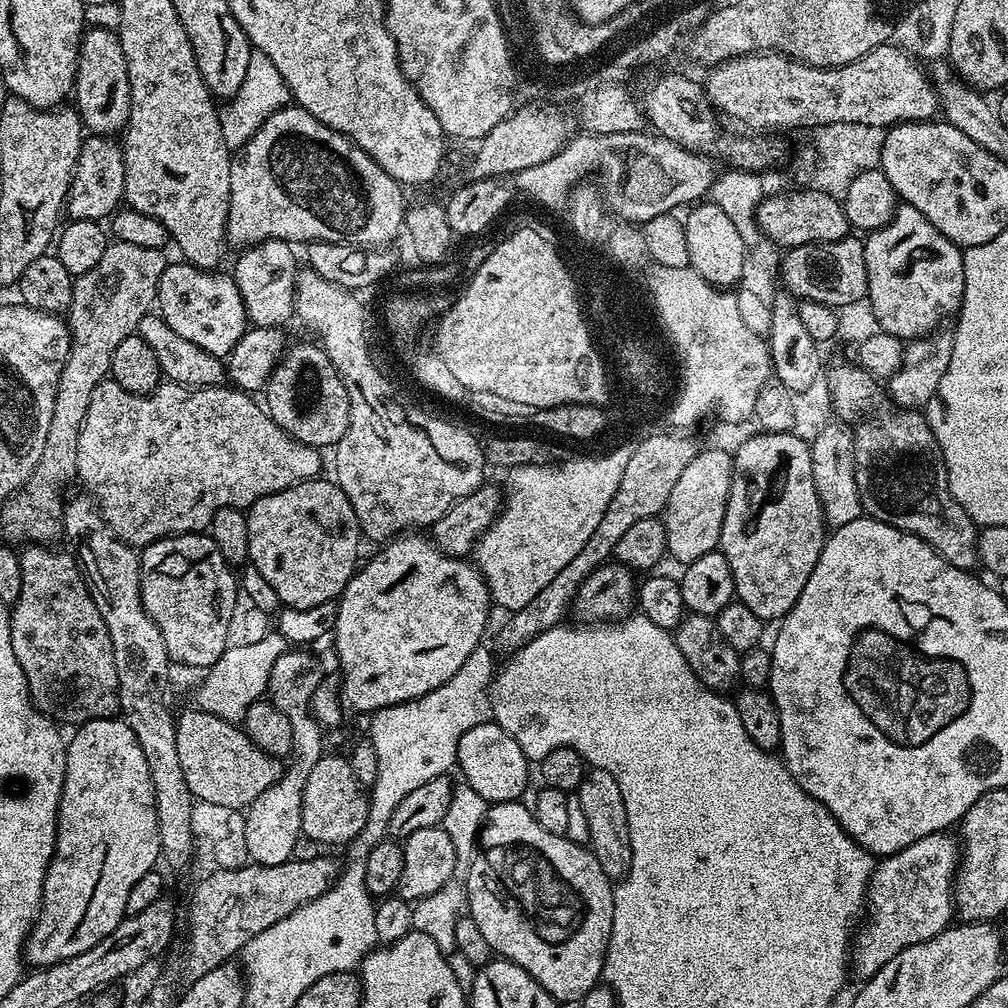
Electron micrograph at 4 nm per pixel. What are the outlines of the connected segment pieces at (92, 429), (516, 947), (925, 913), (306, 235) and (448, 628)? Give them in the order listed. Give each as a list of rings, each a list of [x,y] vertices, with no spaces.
[[[105,378],[103,382],[90,394],[90,406],[86,409],[86,418],[82,422],[82,430],[78,434],[78,450],[76,451],[76,475],[79,483],[89,488],[91,499],[95,507],[100,509],[100,515],[108,524],[112,535],[117,536],[124,544],[130,544],[137,550],[143,550],[156,540],[167,536],[180,536],[184,532],[203,533],[209,527],[214,514],[223,508],[251,508],[255,500],[269,496],[275,492],[286,490],[292,484],[300,484],[304,480],[314,480],[321,475],[321,449],[311,448],[309,444],[298,442],[293,436],[287,436],[279,426],[272,421],[272,417],[259,403],[252,401],[253,397],[246,391],[235,386],[209,386],[207,388],[185,388],[182,384],[171,382],[161,383],[159,388],[149,392],[147,396],[139,396],[130,390],[122,390],[118,382]]]
[[[513,802],[510,804],[493,804],[489,807],[488,813],[484,816],[484,822],[478,837],[478,851],[472,864],[468,867],[466,877],[466,887],[468,891],[468,912],[478,922],[478,930],[482,930],[482,938],[492,947],[493,953],[497,957],[514,962],[542,986],[561,1005],[572,1004],[583,1000],[591,988],[597,987],[601,983],[604,975],[604,959],[606,950],[610,942],[610,930],[612,929],[612,889],[613,881],[609,880],[606,870],[598,862],[598,858],[592,853],[591,847],[583,844],[575,844],[567,836],[552,828],[544,828],[536,819],[536,813],[531,807],[528,808],[524,802]]]
[[[947,831],[926,834],[926,838],[910,842],[910,846],[898,849],[893,856],[885,856],[877,863],[872,877],[868,879],[866,919],[859,925],[850,944],[850,964],[855,975],[857,972],[860,978],[873,976],[886,966],[886,962],[890,962],[890,958],[894,958],[894,954],[902,954],[906,946],[918,946],[918,942],[926,942],[934,938],[934,934],[942,934],[953,923],[954,881],[962,848],[955,835],[948,835],[952,834]]]
[[[285,106],[266,118],[261,128],[241,148],[235,149],[230,166],[232,200],[228,203],[226,240],[229,245],[239,246],[261,244],[264,240],[325,240],[376,250],[388,246],[392,236],[401,235],[406,211],[404,192],[402,185],[354,141],[318,122],[304,108]]]
[[[401,534],[385,543],[384,548],[368,565],[361,567],[352,573],[350,582],[344,587],[342,595],[336,604],[336,626],[334,637],[336,636],[336,656],[340,659],[339,671],[342,673],[342,683],[340,685],[340,702],[344,705],[345,713],[365,712],[371,714],[393,703],[396,688],[392,685],[392,672],[412,672],[412,696],[421,696],[438,686],[442,686],[454,674],[458,674],[458,669],[474,650],[481,647],[484,631],[488,628],[488,611],[494,608],[492,596],[488,592],[487,582],[483,574],[475,563],[458,556],[448,556],[436,547],[435,543],[424,534]]]

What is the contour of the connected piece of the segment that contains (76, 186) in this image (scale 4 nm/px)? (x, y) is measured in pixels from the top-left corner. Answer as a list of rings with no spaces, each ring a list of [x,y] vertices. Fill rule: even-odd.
[[[85,135],[78,150],[76,169],[68,187],[68,220],[103,221],[121,207],[124,199],[124,149],[113,137]]]

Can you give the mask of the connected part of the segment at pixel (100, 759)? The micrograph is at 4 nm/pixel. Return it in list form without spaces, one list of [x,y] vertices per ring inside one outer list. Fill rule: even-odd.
[[[109,718],[91,720],[73,732],[76,733],[72,740],[70,736],[66,744],[66,774],[56,819],[56,845],[44,879],[42,911],[24,942],[22,953],[23,959],[36,970],[74,958],[74,954],[82,954],[90,946],[98,946],[124,920],[126,897],[134,882],[142,874],[153,871],[161,859],[150,766],[146,766],[146,754],[142,754],[134,730],[123,719]]]

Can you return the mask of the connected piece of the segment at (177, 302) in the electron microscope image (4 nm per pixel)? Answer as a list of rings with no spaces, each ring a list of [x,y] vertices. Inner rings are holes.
[[[169,263],[158,282],[156,304],[158,315],[186,342],[194,342],[202,350],[224,358],[245,334],[249,327],[248,315],[242,296],[231,275],[223,276],[220,270],[196,268],[193,264]]]

